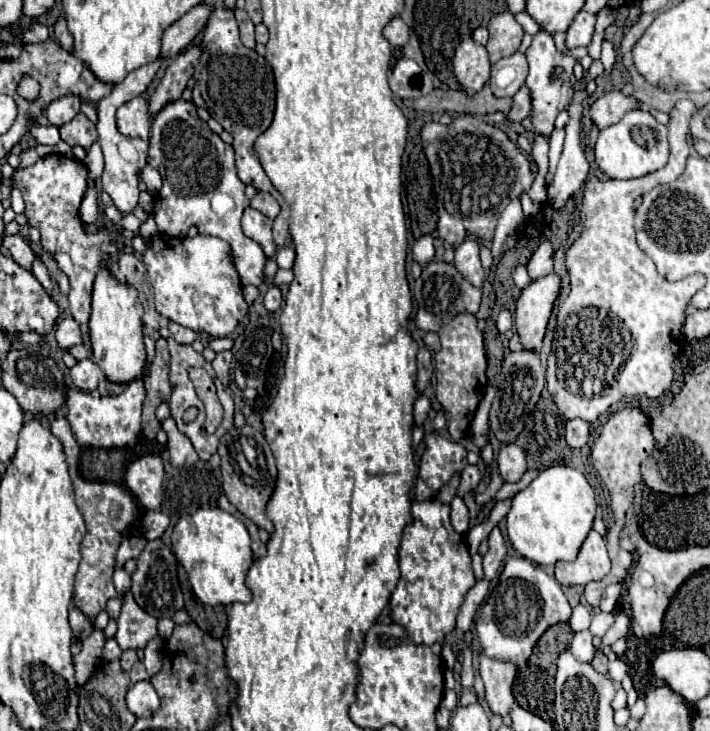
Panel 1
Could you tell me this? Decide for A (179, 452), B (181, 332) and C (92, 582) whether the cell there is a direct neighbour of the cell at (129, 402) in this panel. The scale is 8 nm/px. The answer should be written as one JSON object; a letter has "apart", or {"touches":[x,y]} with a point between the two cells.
{"A":"apart","B":"apart","C":{"touches":[72,431]}}

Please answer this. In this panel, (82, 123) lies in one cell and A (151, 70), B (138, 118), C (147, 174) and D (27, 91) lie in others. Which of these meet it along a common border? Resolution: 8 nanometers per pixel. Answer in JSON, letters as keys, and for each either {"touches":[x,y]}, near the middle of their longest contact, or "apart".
{"A":{"touches":[96,132]},"B":"apart","C":"apart","D":"apart"}

